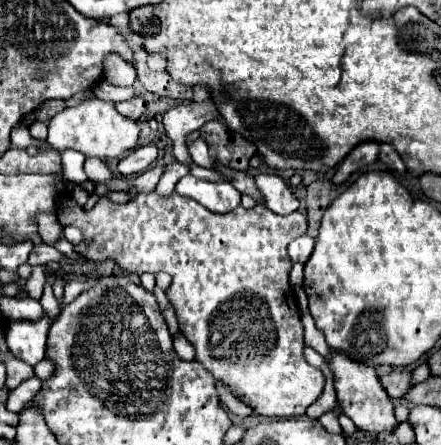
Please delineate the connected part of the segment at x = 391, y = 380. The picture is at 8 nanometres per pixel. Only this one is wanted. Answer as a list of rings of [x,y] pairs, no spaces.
[[[392,370],[390,374],[382,374],[380,376],[380,384],[382,388],[390,394],[390,398],[398,400],[406,394],[406,390],[410,388],[410,372],[406,370]]]

